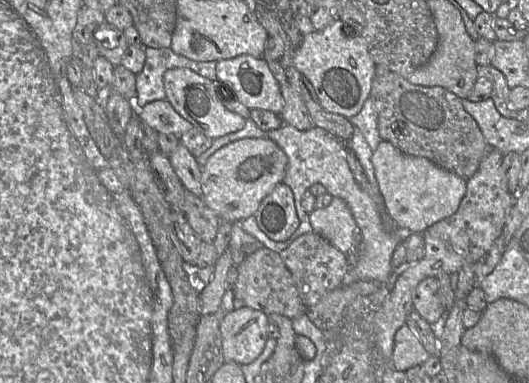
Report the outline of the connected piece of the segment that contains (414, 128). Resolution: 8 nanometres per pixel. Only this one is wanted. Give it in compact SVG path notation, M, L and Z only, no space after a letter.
M376 64L370 98L378 114L381 140L390 142L405 154L425 157L466 181L478 170L488 147L492 147L487 143L474 118L465 111L461 99L443 87L414 85L385 65Z

